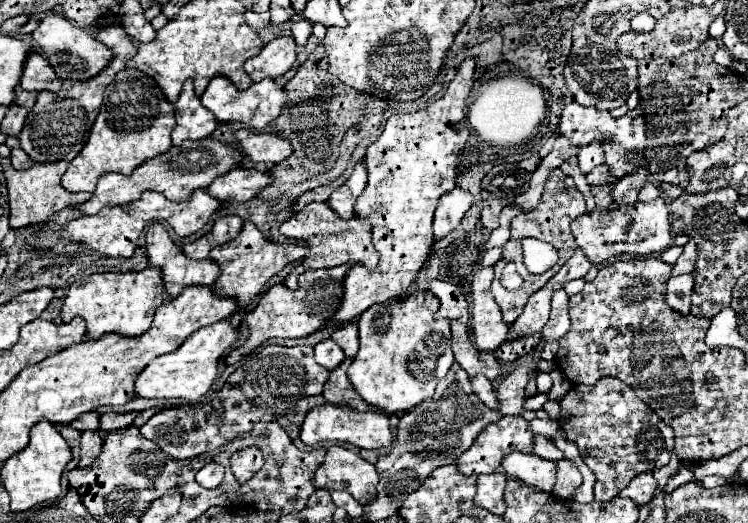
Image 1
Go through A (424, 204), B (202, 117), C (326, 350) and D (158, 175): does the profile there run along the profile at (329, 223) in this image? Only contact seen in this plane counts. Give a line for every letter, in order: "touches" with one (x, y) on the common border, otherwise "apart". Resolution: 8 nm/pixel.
A: touches (371, 242)
B: apart
C: apart
D: apart

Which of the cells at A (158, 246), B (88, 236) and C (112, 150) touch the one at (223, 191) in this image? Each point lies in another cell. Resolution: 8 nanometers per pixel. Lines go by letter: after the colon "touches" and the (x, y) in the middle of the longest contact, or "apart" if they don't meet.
A: apart
B: touches (213, 197)
C: apart

